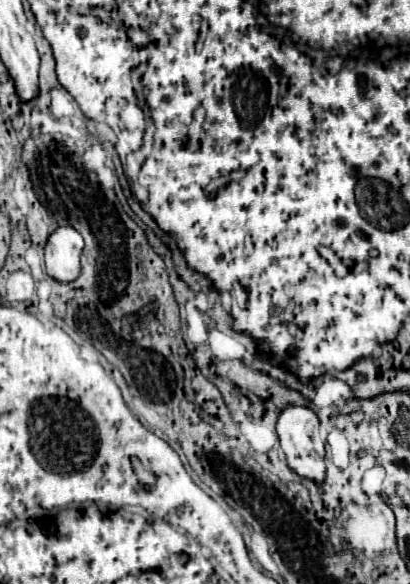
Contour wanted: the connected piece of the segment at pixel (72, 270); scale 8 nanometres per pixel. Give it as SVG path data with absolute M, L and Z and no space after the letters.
M59 227L45 245L45 263L47 273L61 281L69 283L79 277L79 257L83 251L83 237L73 227Z

